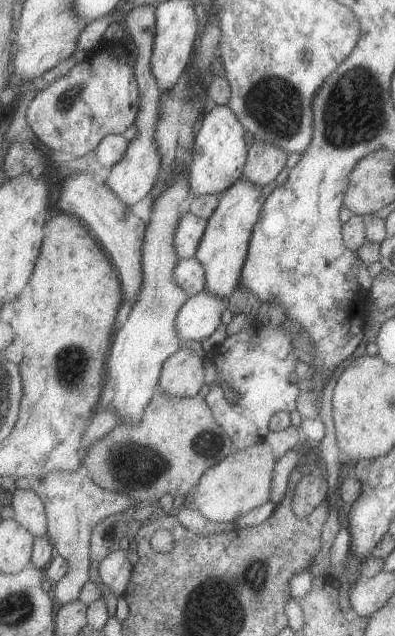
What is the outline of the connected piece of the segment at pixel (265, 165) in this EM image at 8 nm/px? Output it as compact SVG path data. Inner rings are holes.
M254 139L253 144L248 146L243 178L263 188L286 167L287 157L287 153L283 153L281 149Z

